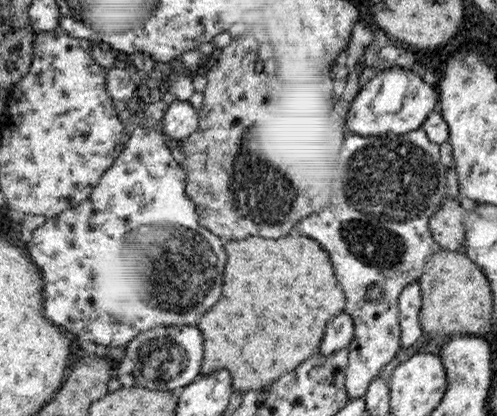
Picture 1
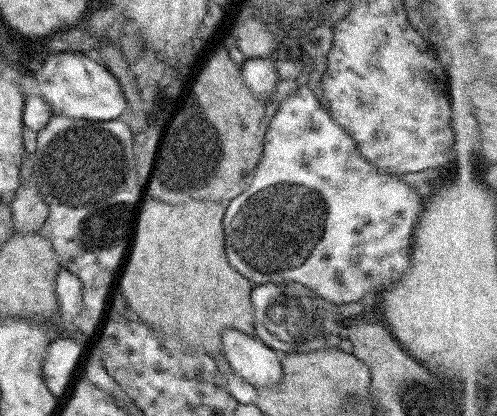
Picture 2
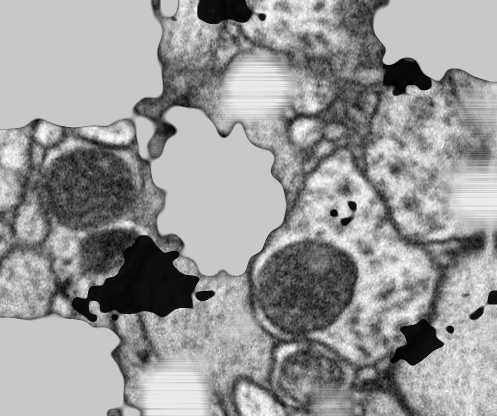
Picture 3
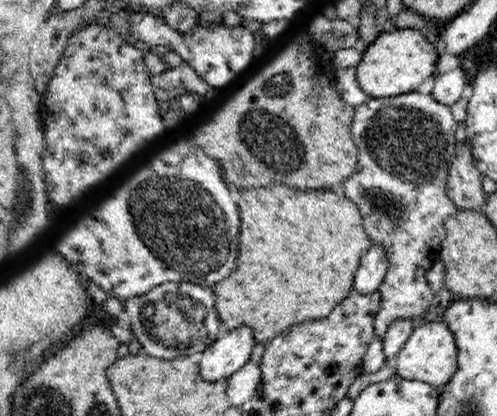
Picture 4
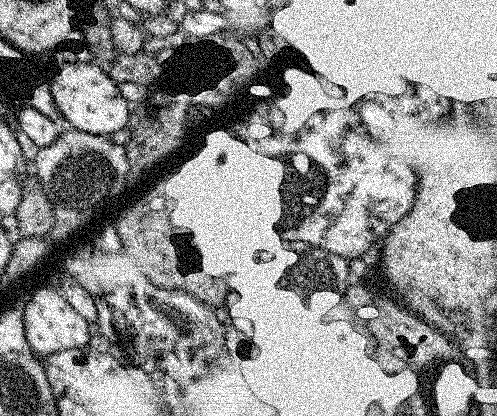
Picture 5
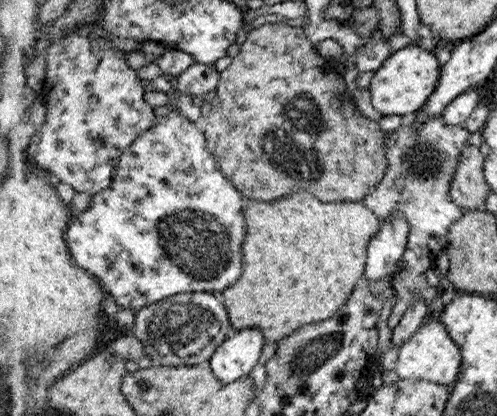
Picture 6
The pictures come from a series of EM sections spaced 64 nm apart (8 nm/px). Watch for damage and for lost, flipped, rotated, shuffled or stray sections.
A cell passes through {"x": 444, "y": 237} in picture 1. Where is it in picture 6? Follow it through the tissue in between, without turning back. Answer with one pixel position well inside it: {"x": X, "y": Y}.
{"x": 469, "y": 190}

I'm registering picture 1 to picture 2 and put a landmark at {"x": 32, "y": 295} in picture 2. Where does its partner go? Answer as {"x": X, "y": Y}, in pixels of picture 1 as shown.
{"x": 445, "y": 308}

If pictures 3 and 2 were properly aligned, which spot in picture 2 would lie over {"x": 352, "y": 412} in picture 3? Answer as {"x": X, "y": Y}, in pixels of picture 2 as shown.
{"x": 342, "y": 349}

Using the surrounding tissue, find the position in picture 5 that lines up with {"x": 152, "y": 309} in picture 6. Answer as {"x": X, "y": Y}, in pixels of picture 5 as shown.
{"x": 330, "y": 254}

